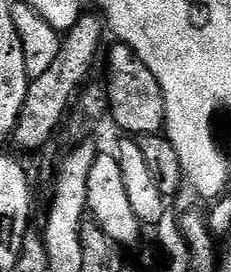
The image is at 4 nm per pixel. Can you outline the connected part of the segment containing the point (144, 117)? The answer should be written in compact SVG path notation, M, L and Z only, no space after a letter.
M116 43L113 46L108 53L108 85L106 84L110 118L112 117L113 123L124 132L124 135L131 135L136 139L159 134L164 128L164 96L162 87L158 87L158 79L154 79L154 75L150 75L150 67L146 67L142 63L142 59L138 59L138 55L134 55L134 51L129 45Z

